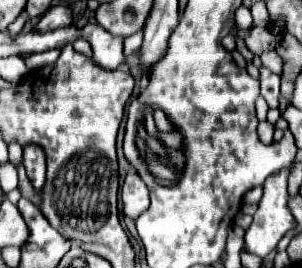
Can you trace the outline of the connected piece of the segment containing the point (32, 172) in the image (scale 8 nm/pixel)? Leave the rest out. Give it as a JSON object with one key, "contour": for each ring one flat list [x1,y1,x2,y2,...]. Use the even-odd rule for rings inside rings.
{"contour":[[30,145,30,147,24,147,24,161,22,165,26,167,26,173,28,173,28,179,32,181,34,189,42,189,44,185,44,173,46,173,46,159,44,159,44,151,36,145]]}

